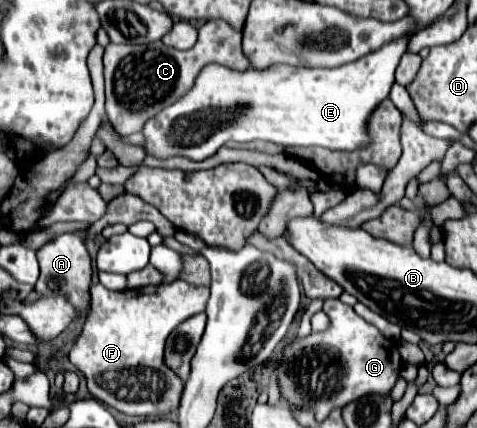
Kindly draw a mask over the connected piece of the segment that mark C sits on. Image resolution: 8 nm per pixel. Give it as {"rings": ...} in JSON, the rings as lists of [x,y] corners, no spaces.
{"rings":[[[208,20],[198,30],[198,42],[190,50],[174,50],[162,42],[134,46],[108,44],[104,52],[106,80],[106,114],[112,128],[120,136],[142,132],[146,120],[154,118],[162,108],[180,100],[192,86],[200,70],[208,64],[222,64],[232,70],[248,70],[240,48],[242,32],[226,20]]]}

